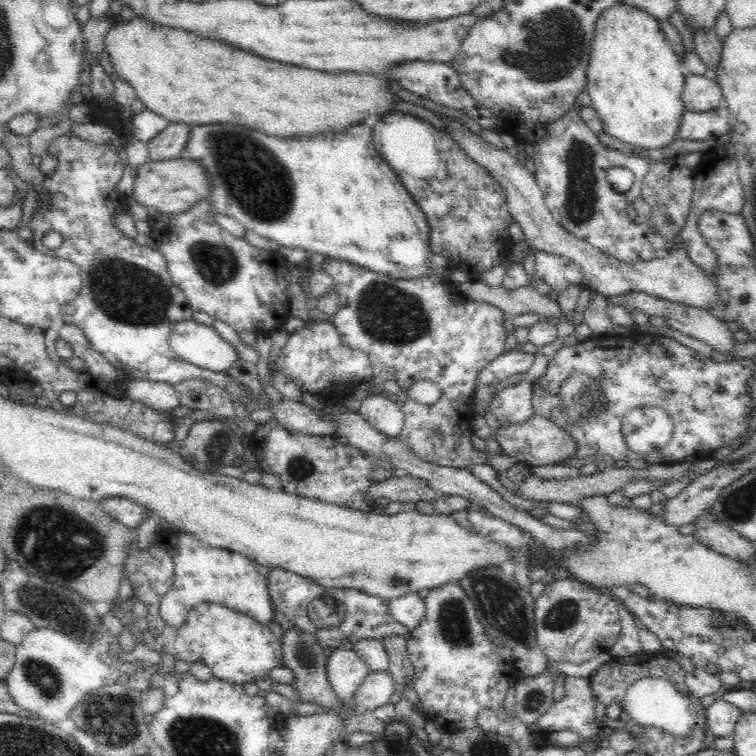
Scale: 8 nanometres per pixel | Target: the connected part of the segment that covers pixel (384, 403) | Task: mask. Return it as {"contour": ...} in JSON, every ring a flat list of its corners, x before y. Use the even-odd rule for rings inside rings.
{"contour":[[370,392,358,412,373,428,391,438,397,438,405,424,404,413,389,394]]}

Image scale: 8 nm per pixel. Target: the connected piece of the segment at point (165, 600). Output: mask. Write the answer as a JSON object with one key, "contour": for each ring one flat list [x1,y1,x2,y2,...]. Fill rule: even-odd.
{"contour":[[178,530,172,534,170,557,174,582,160,600,160,617,172,627,180,627,189,610,202,603,227,606,268,624,274,616,268,594,267,579,256,571,256,564,248,557,223,548,214,548,194,538,194,535]]}

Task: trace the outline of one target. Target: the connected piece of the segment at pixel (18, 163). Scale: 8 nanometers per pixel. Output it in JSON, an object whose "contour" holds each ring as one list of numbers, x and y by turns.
{"contour":[[5,130,5,136,1,143,10,153,12,171,25,184,32,184,36,198,34,214,38,214,40,210,52,210,52,197,48,191,44,191,44,182,48,176,40,171,39,166,34,164,28,138]]}

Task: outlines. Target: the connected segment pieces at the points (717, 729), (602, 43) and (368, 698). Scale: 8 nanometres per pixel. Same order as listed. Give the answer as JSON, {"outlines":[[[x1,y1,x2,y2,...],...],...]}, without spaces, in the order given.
{"outlines":[[[721,697,705,710,707,719,708,734,715,737,732,737,736,723,742,716,742,710,724,701]],[[624,3,612,5,599,16,586,68,585,88,592,108,602,121,602,131,608,136,618,138,636,151,646,149,652,155,658,155,658,149,664,149,677,138,680,121,686,111,681,97,684,80,684,66,664,39,656,17,652,17,648,11]],[[386,671,371,672,358,686,354,701,358,709,373,712,386,704,390,704,392,695,399,691,396,680]]]}

